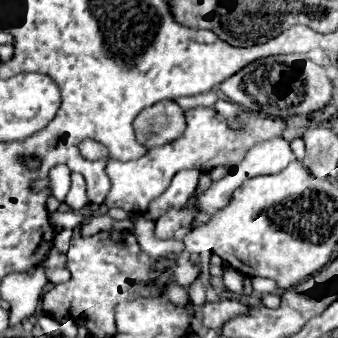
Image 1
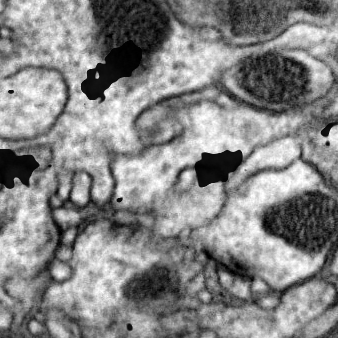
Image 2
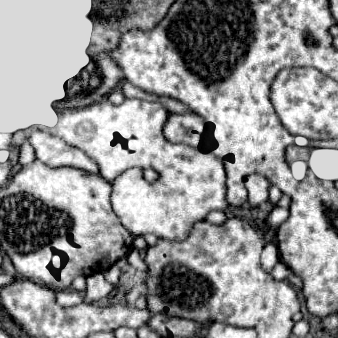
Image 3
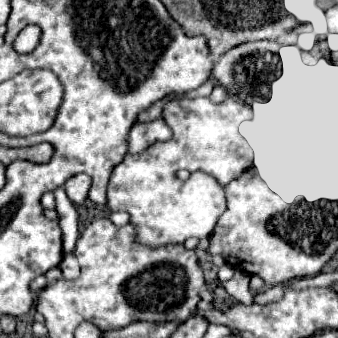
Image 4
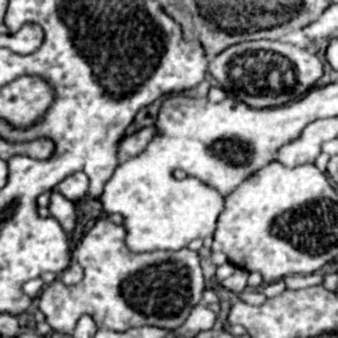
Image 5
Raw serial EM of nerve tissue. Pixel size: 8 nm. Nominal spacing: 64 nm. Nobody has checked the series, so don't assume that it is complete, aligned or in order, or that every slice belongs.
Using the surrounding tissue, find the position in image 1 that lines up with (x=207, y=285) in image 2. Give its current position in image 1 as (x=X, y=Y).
(x=212, y=282)

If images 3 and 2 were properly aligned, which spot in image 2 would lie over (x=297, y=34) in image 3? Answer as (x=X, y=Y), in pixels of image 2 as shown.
(x=40, y=34)

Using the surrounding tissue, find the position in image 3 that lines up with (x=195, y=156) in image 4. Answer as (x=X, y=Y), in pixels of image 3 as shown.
(x=142, y=156)

